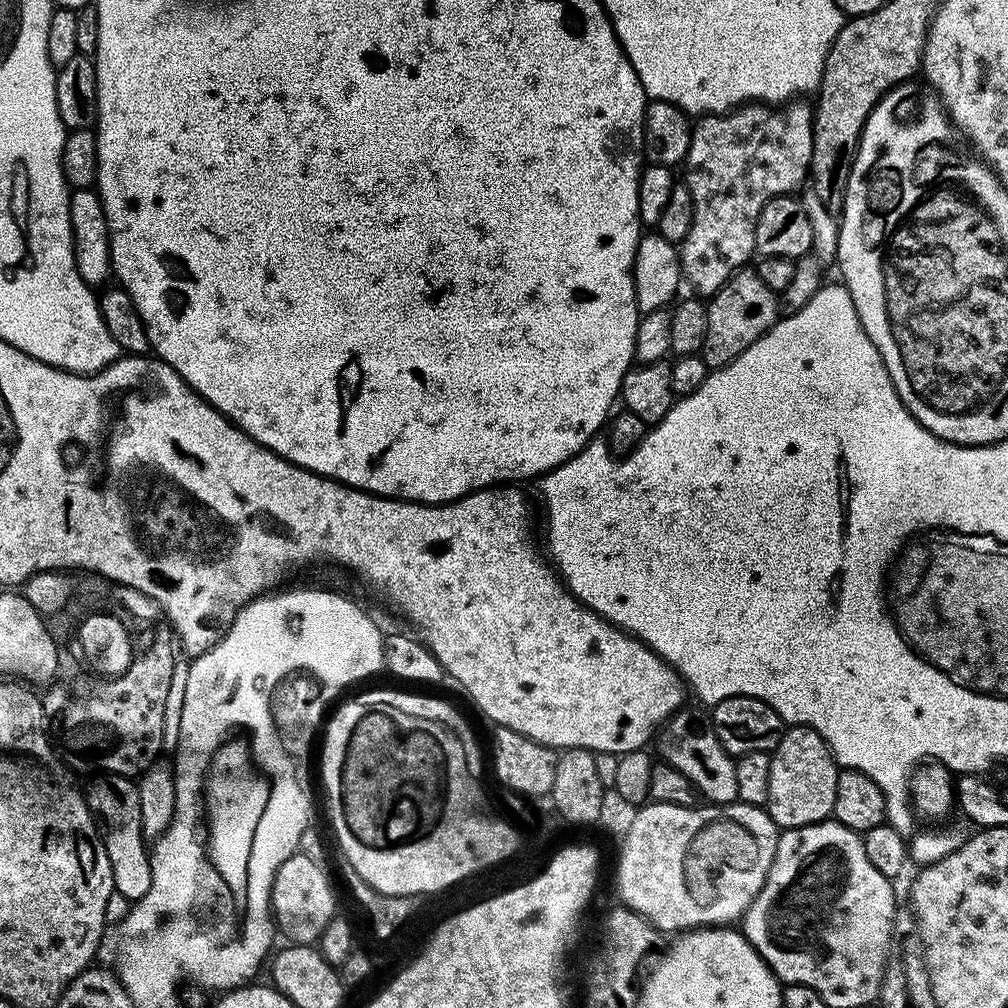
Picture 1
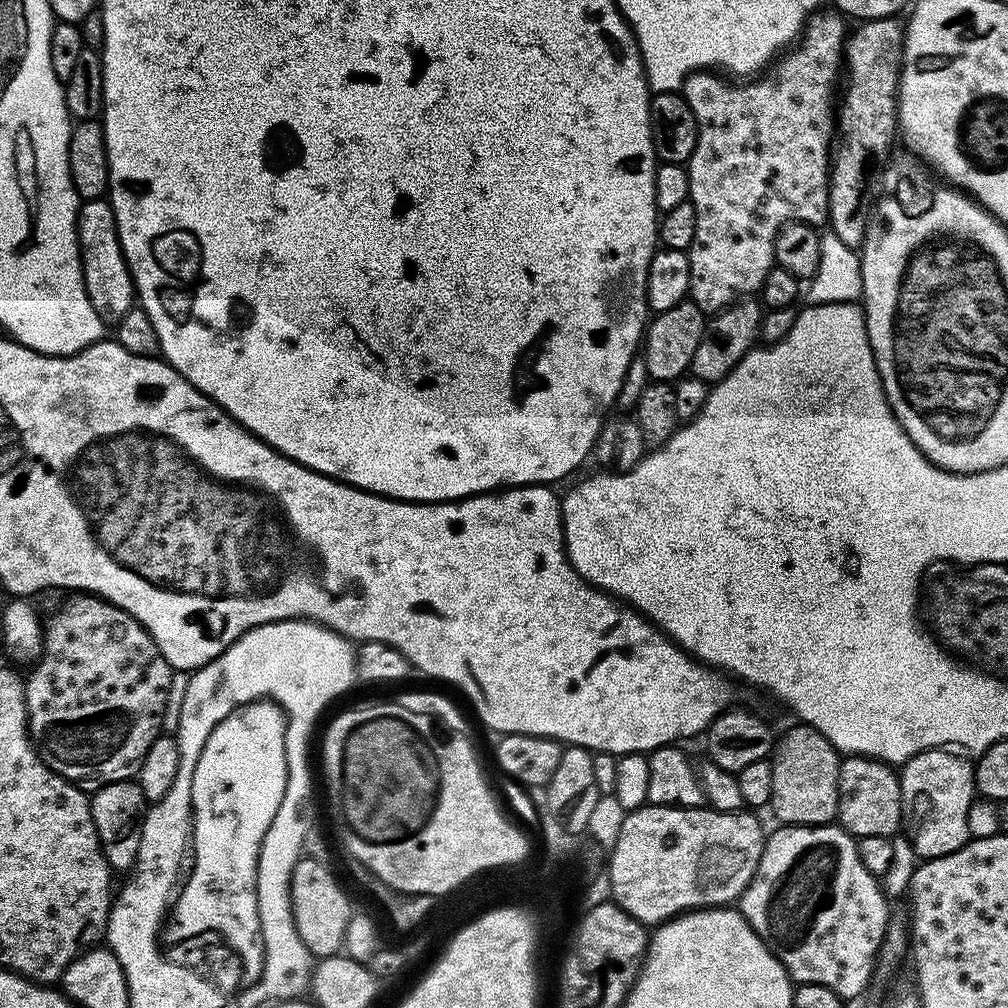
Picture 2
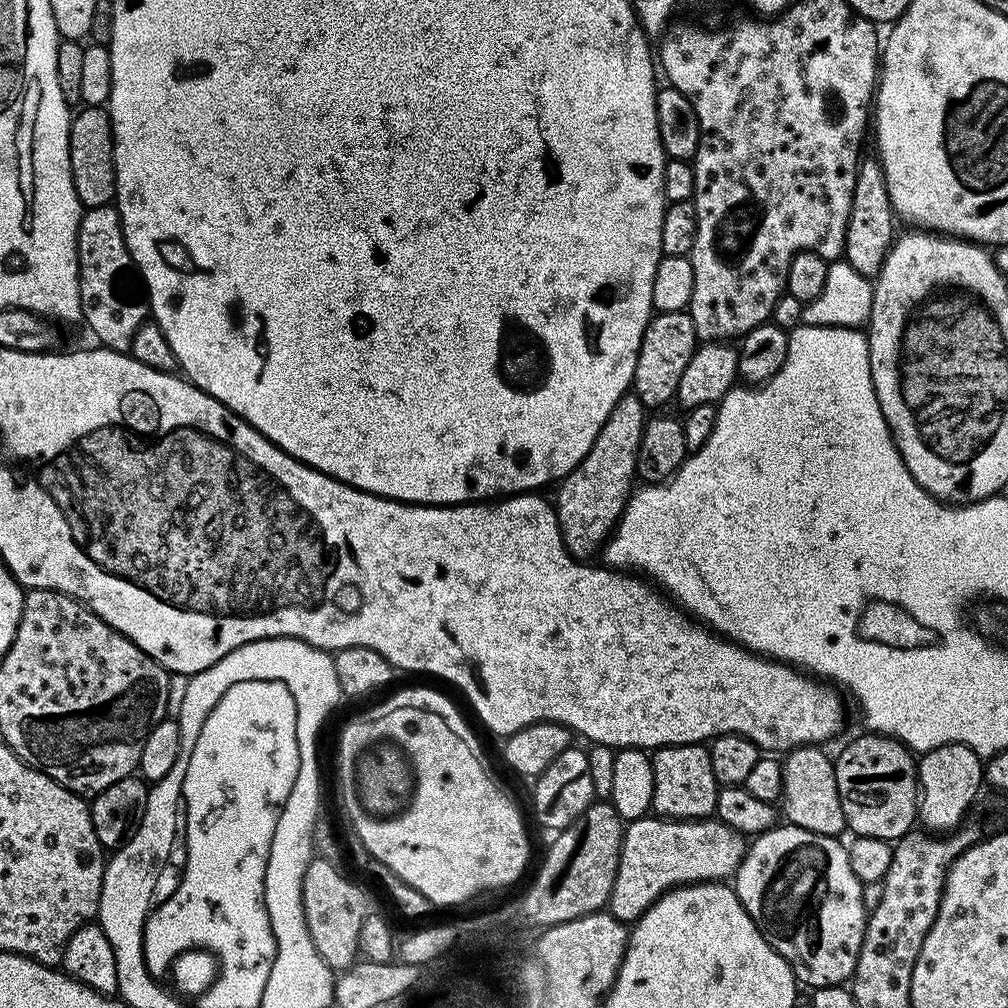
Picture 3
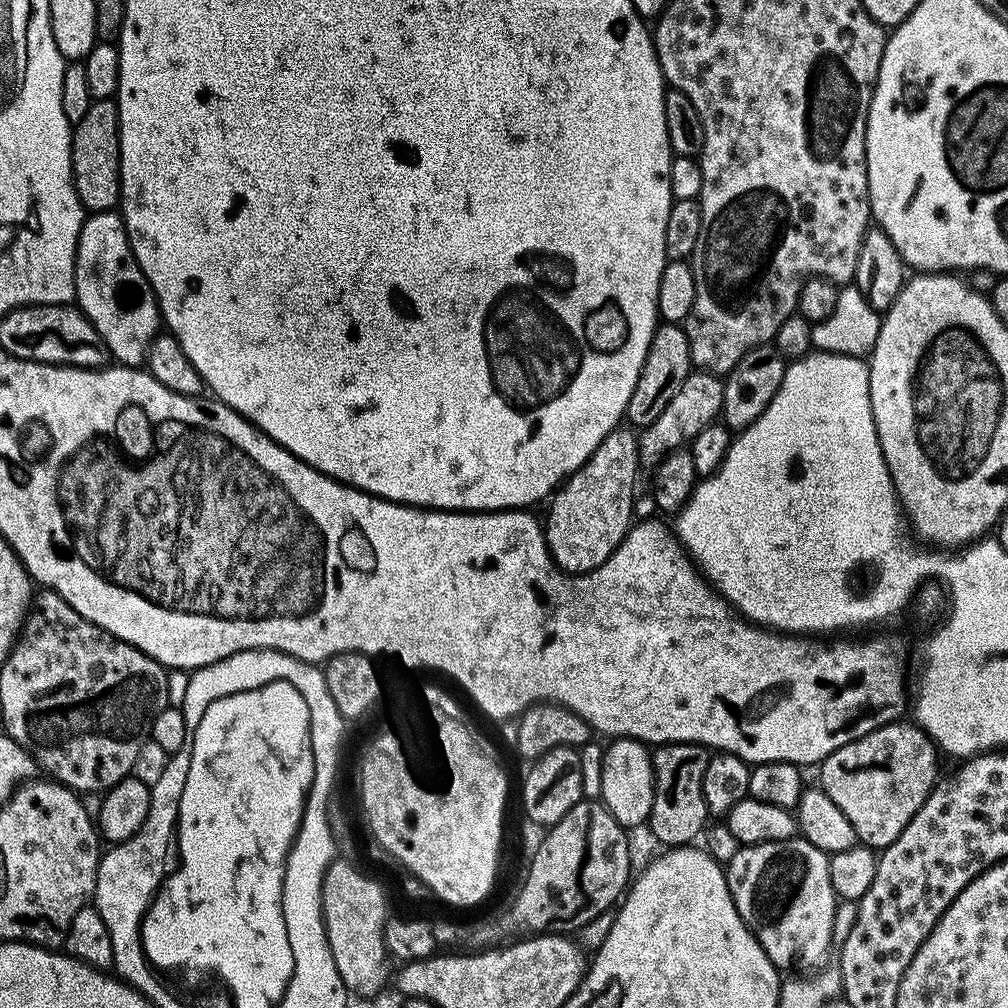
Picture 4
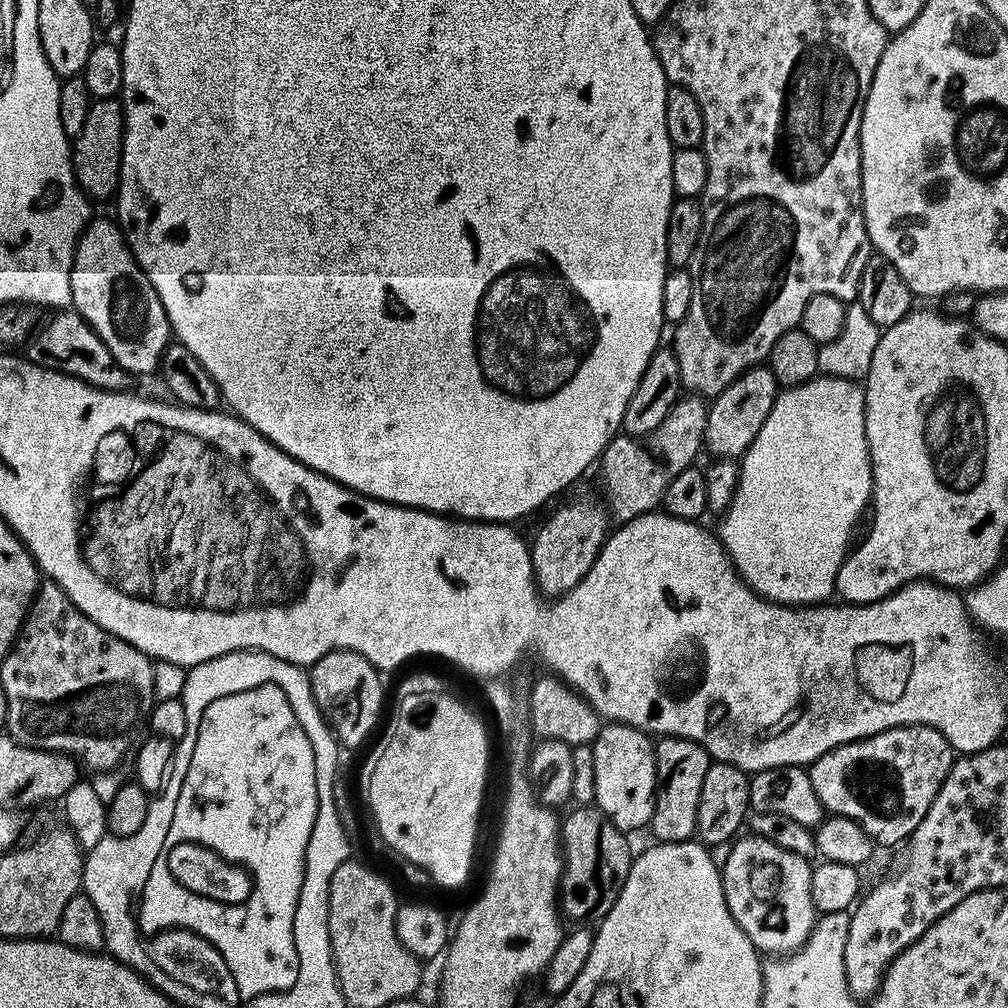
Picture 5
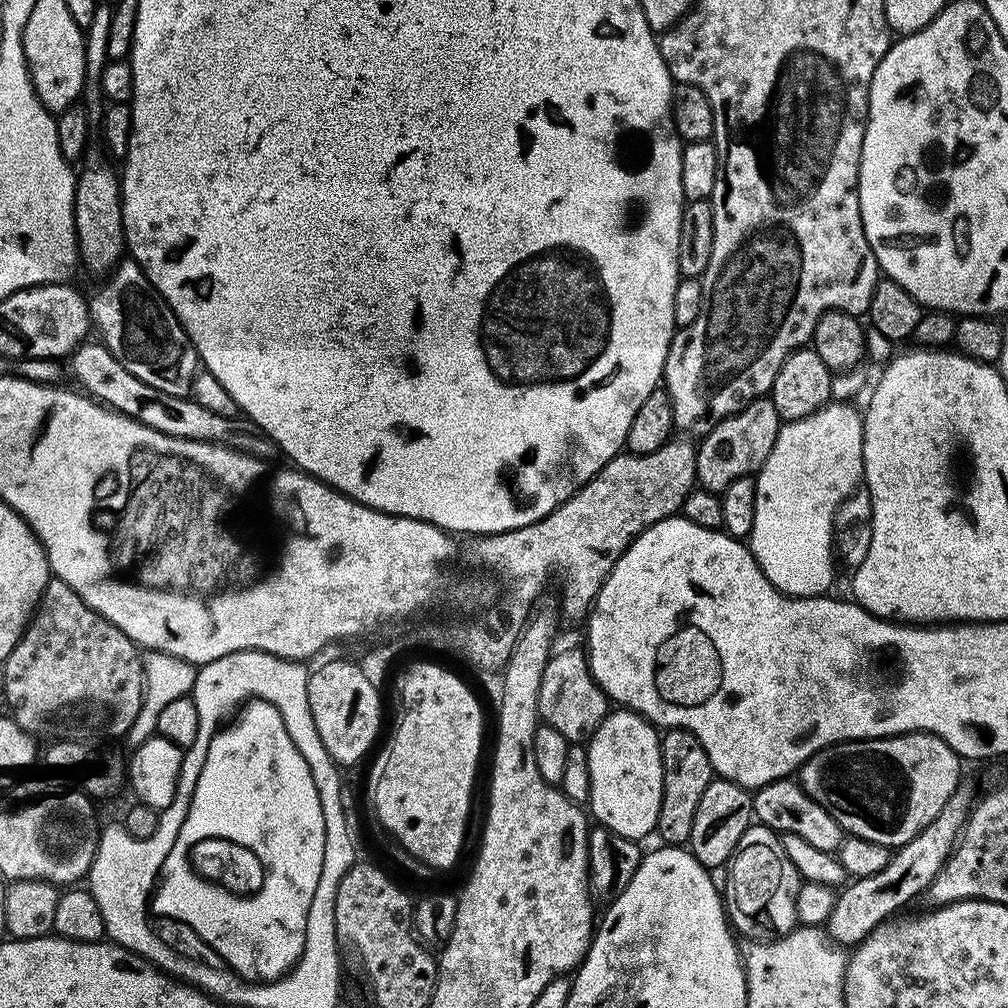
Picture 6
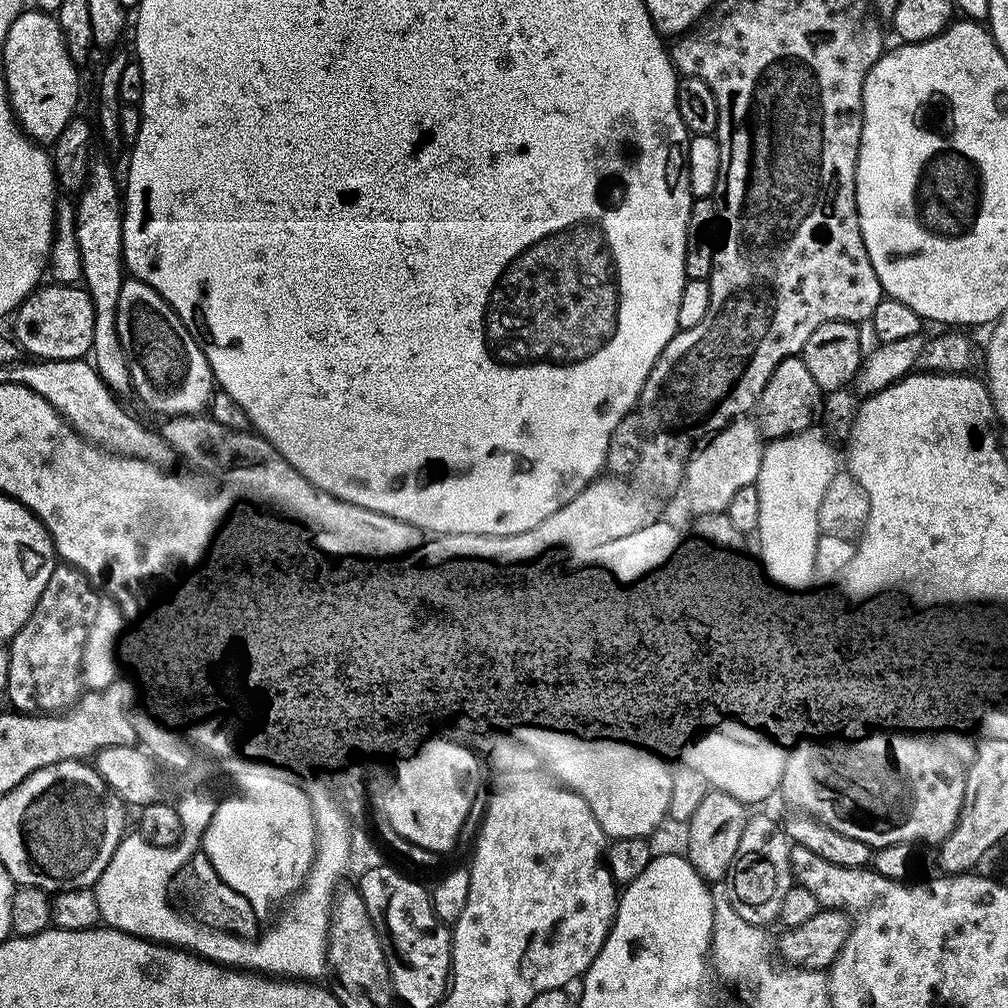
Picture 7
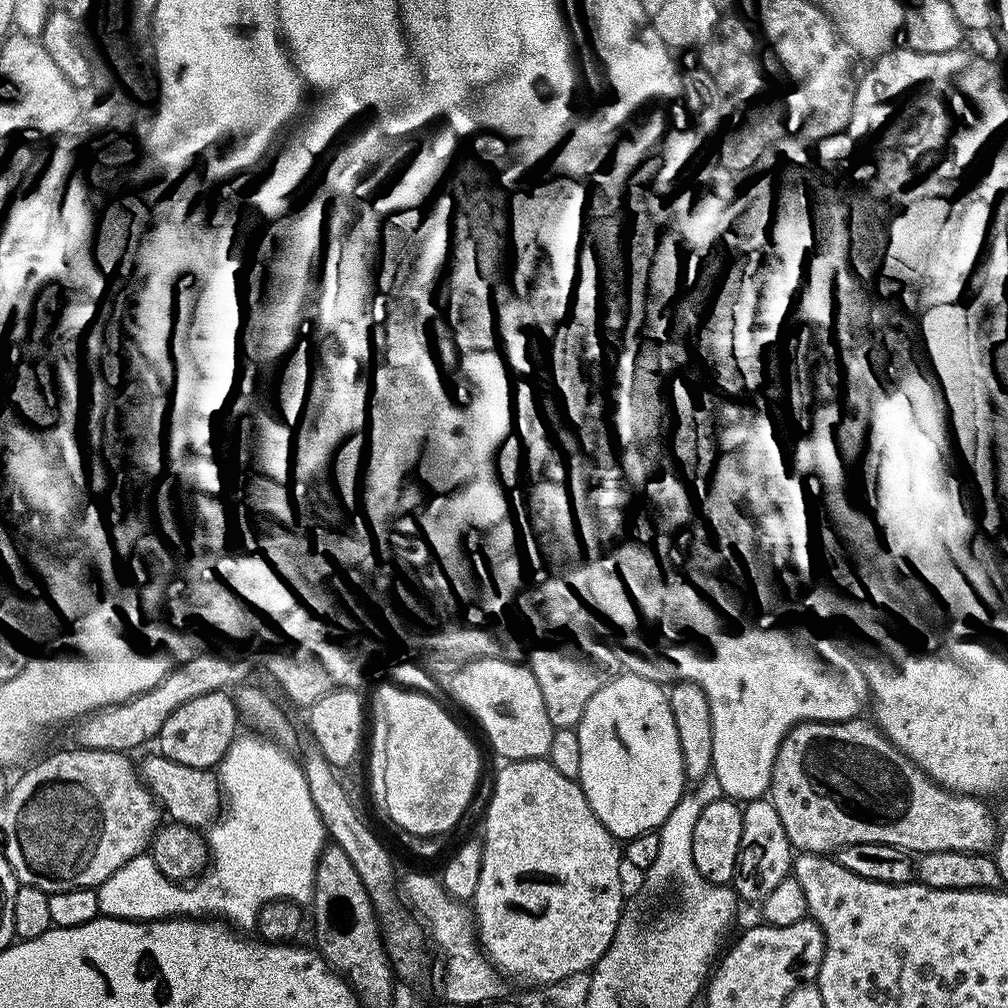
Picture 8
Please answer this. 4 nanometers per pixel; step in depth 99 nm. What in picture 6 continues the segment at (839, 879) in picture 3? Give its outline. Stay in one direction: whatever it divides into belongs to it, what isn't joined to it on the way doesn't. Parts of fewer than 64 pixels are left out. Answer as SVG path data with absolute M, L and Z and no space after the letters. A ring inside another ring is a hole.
M759 818L748 823L746 830L742 830L742 838L738 838L731 872L728 880L728 892L732 895L730 910L747 932L767 934L789 927L798 877L790 854L786 854L784 836L777 828Z

